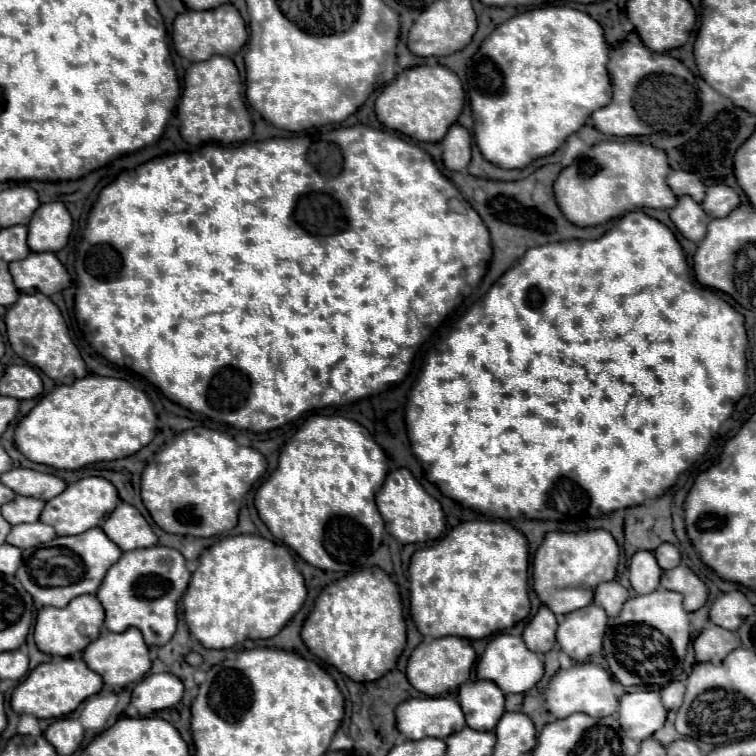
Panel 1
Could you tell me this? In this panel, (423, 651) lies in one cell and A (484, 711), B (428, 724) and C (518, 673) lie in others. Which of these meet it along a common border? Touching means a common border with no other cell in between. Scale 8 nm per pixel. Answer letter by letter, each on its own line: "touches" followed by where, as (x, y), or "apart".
A: touches (462, 684)
B: touches (440, 696)
C: touches (474, 666)

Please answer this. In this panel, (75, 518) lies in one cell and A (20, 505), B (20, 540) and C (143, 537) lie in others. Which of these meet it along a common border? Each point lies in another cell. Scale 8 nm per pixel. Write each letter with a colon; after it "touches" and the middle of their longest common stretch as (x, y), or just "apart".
A: touches (41, 511)
B: touches (51, 526)
C: touches (110, 513)

